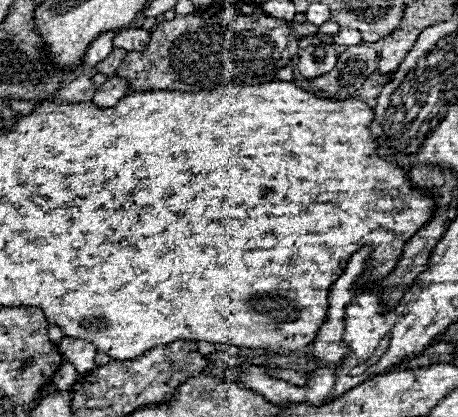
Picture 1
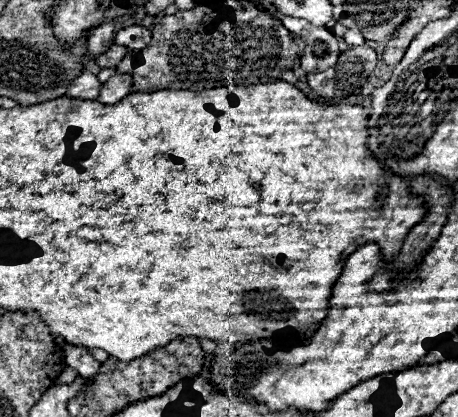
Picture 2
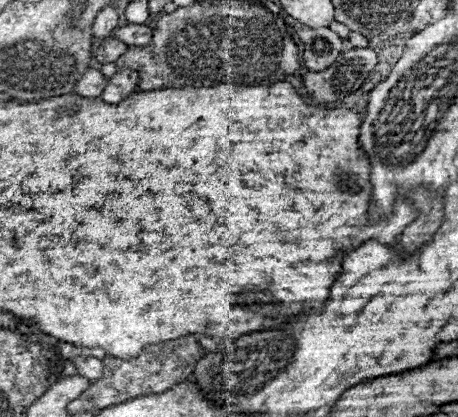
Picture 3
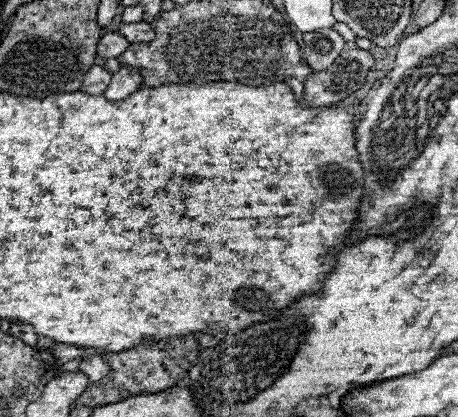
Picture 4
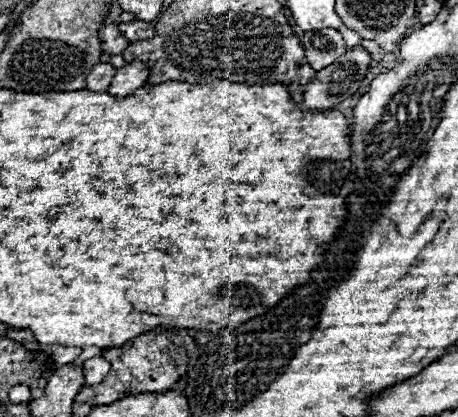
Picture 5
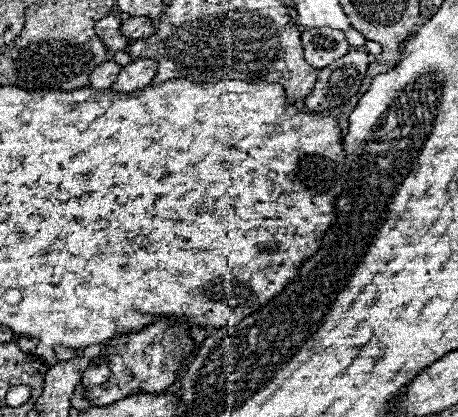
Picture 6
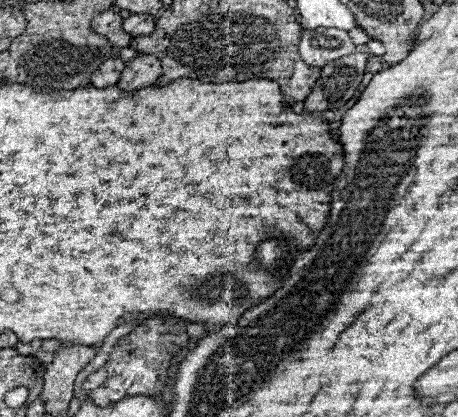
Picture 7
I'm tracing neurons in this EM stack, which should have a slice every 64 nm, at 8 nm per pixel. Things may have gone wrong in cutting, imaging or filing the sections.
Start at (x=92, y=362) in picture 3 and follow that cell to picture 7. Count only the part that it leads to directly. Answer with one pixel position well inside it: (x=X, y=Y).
(x=99, y=378)

